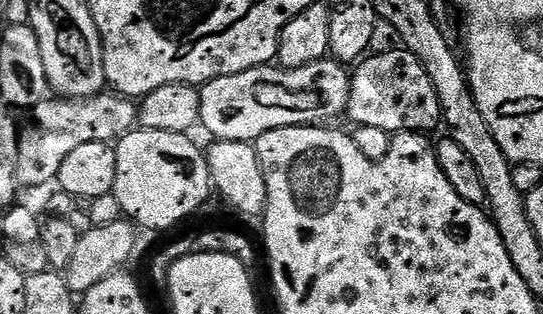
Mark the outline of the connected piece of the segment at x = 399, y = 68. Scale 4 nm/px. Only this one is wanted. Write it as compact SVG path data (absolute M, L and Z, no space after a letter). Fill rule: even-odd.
M404 47L396 48L366 56L352 70L345 113L354 126L380 127L390 135L425 133L442 124L437 92L420 59Z

